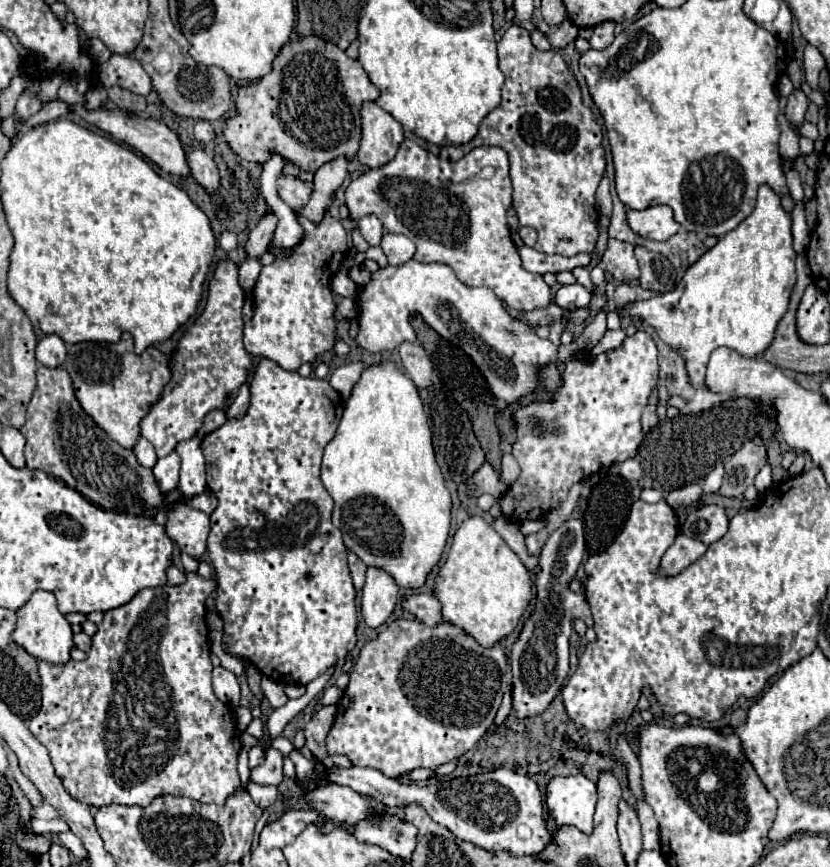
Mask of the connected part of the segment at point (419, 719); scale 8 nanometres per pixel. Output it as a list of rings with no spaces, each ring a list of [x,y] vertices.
[[[397,619],[391,621],[391,625],[387,625],[387,629],[383,629],[373,641],[367,641],[359,653],[359,657],[355,659],[355,665],[351,669],[351,679],[347,689],[343,691],[341,701],[337,703],[337,715],[335,715],[335,723],[327,735],[327,751],[331,755],[335,753],[343,753],[351,759],[353,765],[359,767],[371,767],[371,769],[379,769],[381,773],[389,775],[389,777],[399,777],[405,773],[411,773],[417,767],[427,767],[427,769],[435,769],[439,765],[445,765],[457,757],[461,757],[463,753],[471,751],[479,739],[487,733],[487,729],[493,725],[495,713],[501,705],[501,697],[507,691],[507,685],[511,683],[511,667],[507,663],[507,657],[503,653],[503,647],[497,643],[489,649],[481,647],[471,635],[467,635],[465,631],[461,631],[459,627],[451,625],[451,623],[441,623],[437,627],[429,627],[425,623],[421,623],[419,619]]]

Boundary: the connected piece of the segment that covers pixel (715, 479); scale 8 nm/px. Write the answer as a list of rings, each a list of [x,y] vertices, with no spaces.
[[[717,463],[717,467],[713,467],[713,471],[705,477],[705,485],[703,485],[703,489],[705,489],[705,495],[709,495],[709,493],[717,493],[717,489],[721,487],[721,477],[723,477],[723,463]]]

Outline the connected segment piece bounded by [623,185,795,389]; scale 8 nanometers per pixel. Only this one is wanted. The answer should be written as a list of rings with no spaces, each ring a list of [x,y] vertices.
[[[761,185],[753,213],[737,229],[719,237],[717,245],[711,247],[695,265],[691,265],[685,271],[681,283],[673,291],[641,303],[627,305],[623,307],[623,313],[643,317],[651,327],[655,327],[659,337],[683,357],[689,383],[695,389],[701,389],[707,387],[705,369],[713,349],[729,347],[745,359],[757,359],[771,345],[777,323],[781,321],[781,315],[785,315],[787,311],[793,285],[795,285],[795,251],[791,235],[791,215],[781,207],[781,197],[771,187]]]

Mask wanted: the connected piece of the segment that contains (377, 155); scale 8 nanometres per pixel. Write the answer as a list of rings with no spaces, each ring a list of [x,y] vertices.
[[[365,101],[361,107],[361,141],[357,157],[369,167],[381,167],[389,163],[397,147],[403,143],[403,127],[375,101]]]

